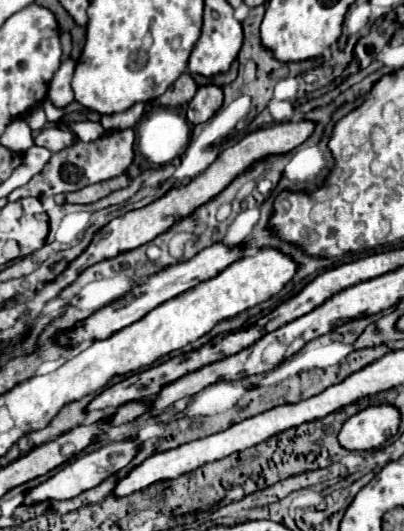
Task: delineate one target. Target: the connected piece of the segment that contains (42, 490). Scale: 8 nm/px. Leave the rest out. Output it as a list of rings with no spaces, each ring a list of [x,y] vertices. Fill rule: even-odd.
[[[122,441],[122,443],[104,445],[104,447],[100,447],[100,449],[92,451],[92,453],[76,457],[76,461],[70,461],[68,465],[64,465],[64,469],[58,469],[50,479],[46,479],[44,483],[28,489],[24,493],[22,505],[36,505],[36,503],[50,501],[50,499],[56,499],[56,501],[74,499],[82,491],[88,491],[88,489],[100,485],[100,481],[104,481],[106,477],[110,477],[110,475],[118,473],[122,467],[126,467],[134,459],[136,451],[138,451],[138,441]]]

